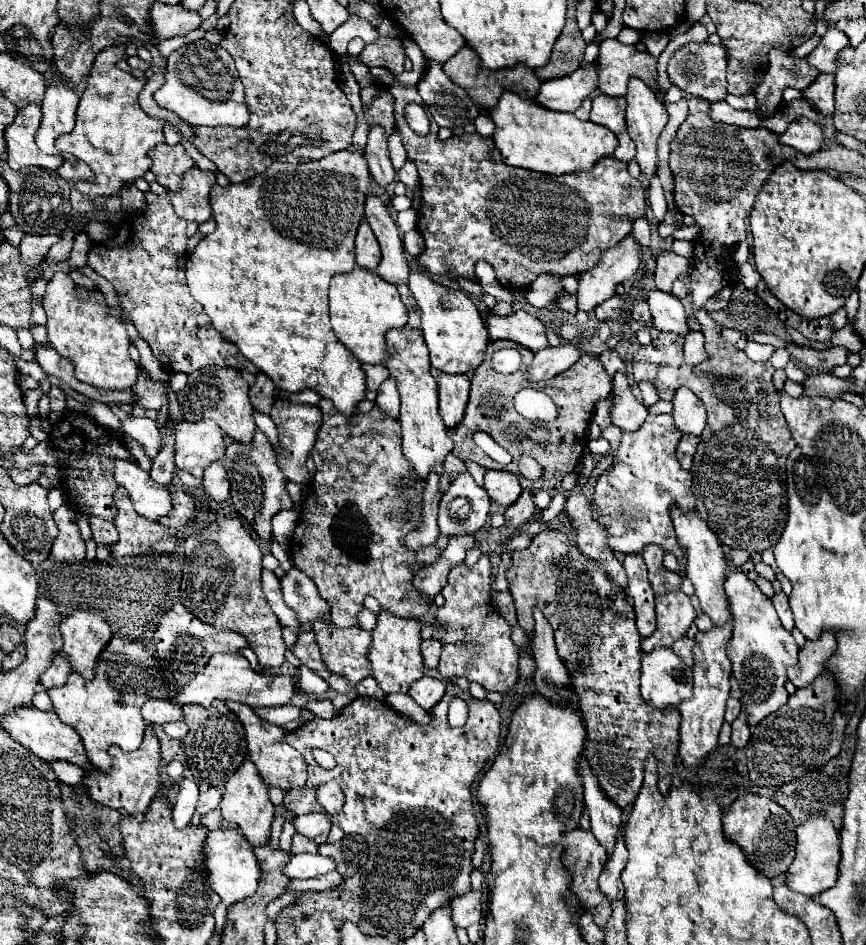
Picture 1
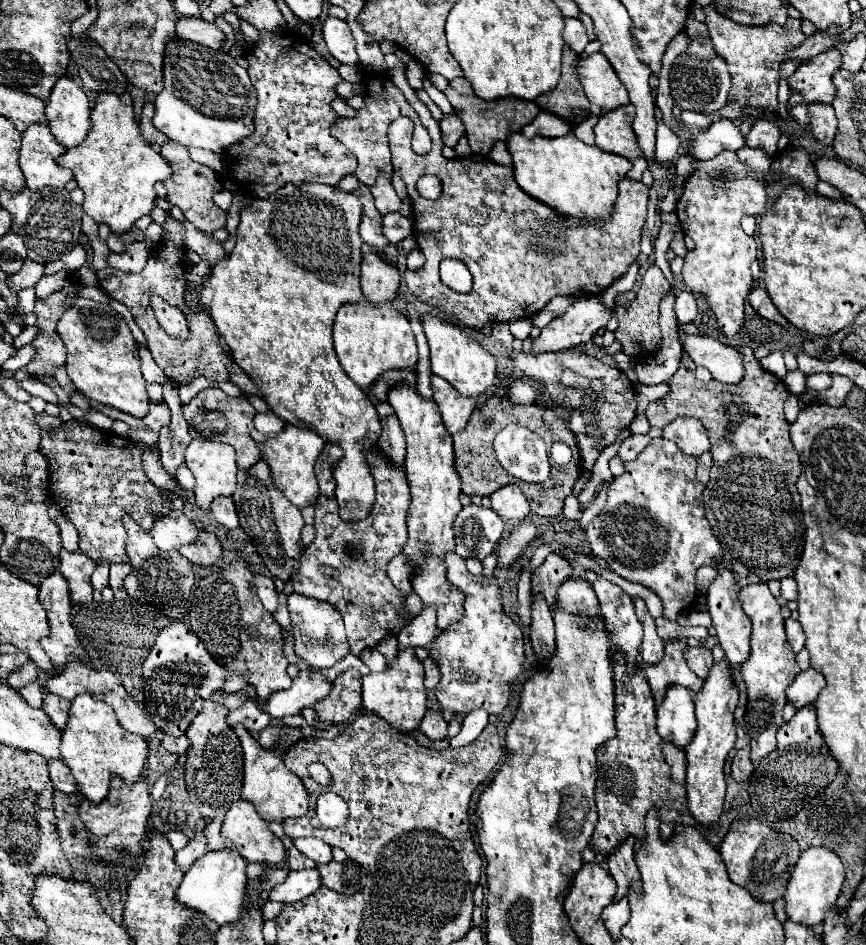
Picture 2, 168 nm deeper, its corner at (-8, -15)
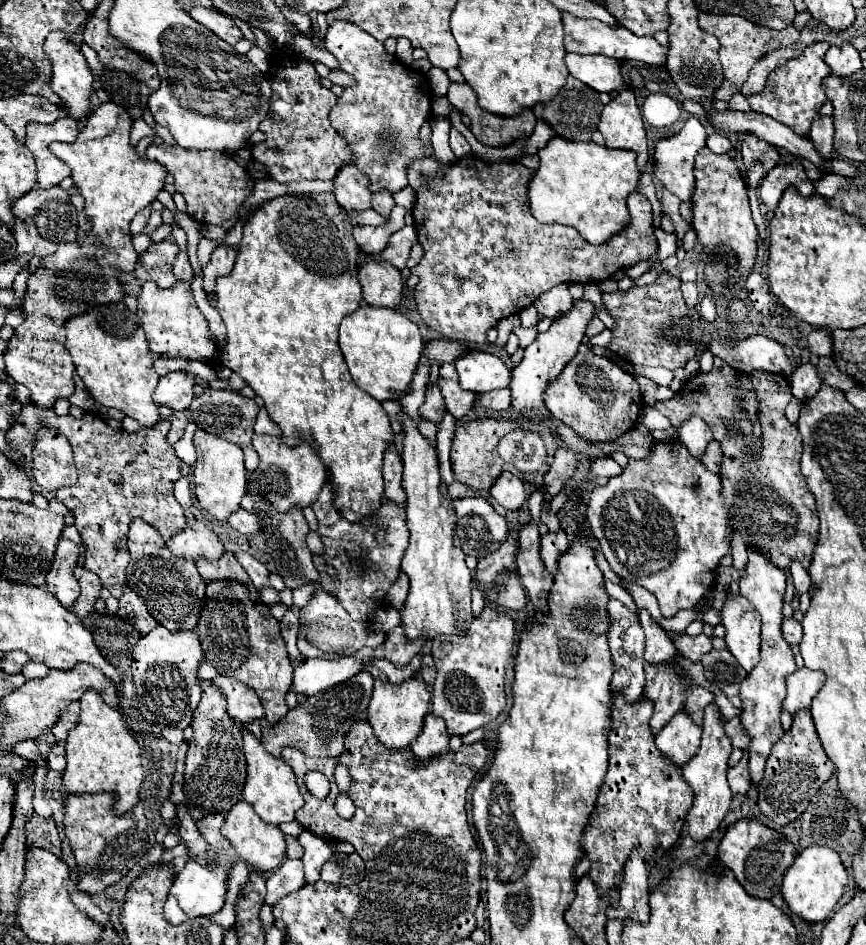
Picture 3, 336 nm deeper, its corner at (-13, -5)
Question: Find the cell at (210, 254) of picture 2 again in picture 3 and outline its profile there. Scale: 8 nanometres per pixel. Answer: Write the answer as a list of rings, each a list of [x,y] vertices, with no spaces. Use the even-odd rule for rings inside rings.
[[[218,246],[204,268],[204,290],[208,292],[208,302],[214,306],[214,290],[216,290],[216,278],[230,274],[236,262],[236,250],[232,246]]]

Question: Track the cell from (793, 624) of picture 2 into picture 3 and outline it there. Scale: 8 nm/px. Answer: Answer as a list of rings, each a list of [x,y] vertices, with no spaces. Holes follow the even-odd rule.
[[[788,618],[782,622],[782,636],[784,640],[792,646],[792,644],[798,644],[802,640],[802,624],[796,622],[794,618]]]

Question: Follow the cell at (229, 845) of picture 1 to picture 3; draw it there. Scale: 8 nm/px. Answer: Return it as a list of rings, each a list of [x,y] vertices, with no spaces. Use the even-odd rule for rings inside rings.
[[[228,854],[216,856],[212,866],[200,866],[196,860],[188,860],[186,866],[182,868],[182,872],[176,874],[176,878],[172,882],[172,888],[168,892],[168,900],[164,904],[164,918],[172,926],[178,926],[186,920],[218,912],[224,906],[226,886],[228,886],[228,872],[230,872],[232,862],[234,862],[234,858],[228,856]]]

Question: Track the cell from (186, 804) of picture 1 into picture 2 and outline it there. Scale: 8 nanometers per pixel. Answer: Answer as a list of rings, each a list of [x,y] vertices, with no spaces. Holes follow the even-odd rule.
[[[169,832],[167,838],[169,838],[169,842],[171,842],[171,846],[173,846],[175,852],[181,850],[181,848],[185,848],[187,842],[189,842],[189,836],[185,832]]]

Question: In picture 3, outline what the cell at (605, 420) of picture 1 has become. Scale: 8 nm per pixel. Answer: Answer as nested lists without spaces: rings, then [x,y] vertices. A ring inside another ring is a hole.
[[[578,354],[578,366],[570,362],[562,374],[560,380],[554,380],[548,384],[544,402],[550,410],[550,414],[570,428],[574,428],[582,438],[588,442],[614,442],[624,432],[628,432],[640,414],[642,398],[638,384],[632,376],[628,376],[620,366],[616,366],[608,358],[586,358]],[[582,366],[582,374],[576,374]]]

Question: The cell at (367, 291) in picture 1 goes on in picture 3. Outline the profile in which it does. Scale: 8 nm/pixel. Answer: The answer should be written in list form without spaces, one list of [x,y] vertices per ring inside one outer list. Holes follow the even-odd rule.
[[[362,304],[340,324],[340,350],[350,376],[358,388],[368,392],[378,402],[396,400],[400,394],[408,392],[422,348],[424,342],[418,326],[398,310]]]

